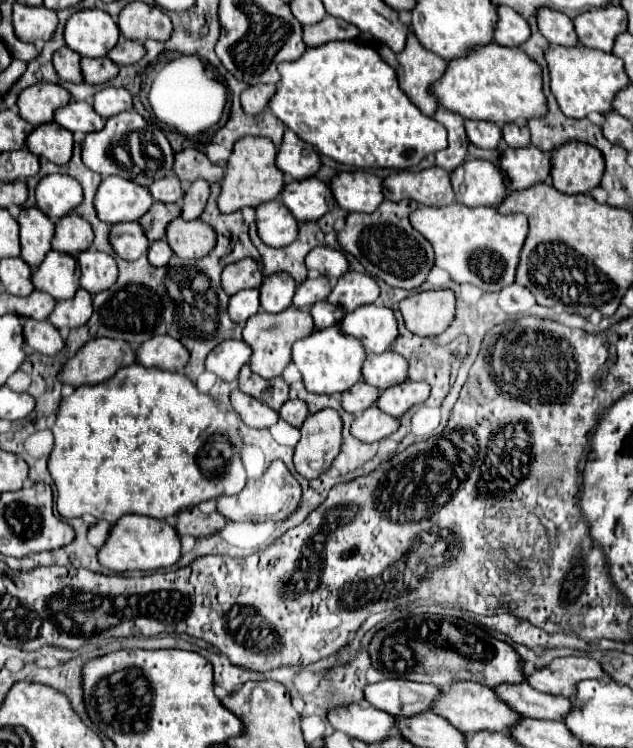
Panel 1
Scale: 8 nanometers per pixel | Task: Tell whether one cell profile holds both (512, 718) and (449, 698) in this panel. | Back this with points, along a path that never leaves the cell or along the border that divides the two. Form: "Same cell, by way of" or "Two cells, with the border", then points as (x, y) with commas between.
Same cell, by way of (497, 710)

